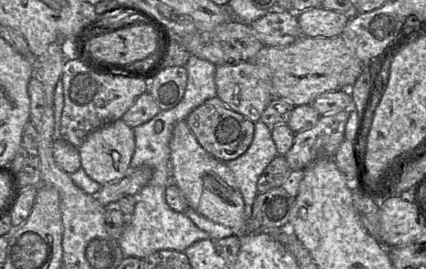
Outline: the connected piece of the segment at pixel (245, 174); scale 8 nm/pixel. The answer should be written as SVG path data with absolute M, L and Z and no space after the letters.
M261 120L254 123L254 136L249 148L240 157L225 162L232 171L244 200L244 214L249 219L257 196L257 182L268 164L279 154L271 129Z

